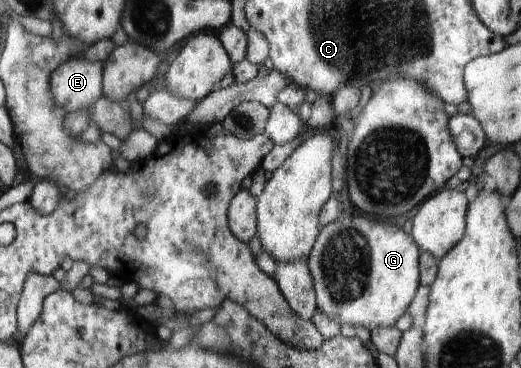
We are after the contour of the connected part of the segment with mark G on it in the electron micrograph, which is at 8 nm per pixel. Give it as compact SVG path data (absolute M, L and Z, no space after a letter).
M362 214L344 216L336 222L322 226L313 249L307 258L314 291L318 299L318 312L336 324L352 324L369 331L380 327L394 327L396 320L410 308L422 282L418 282L419 247L413 238L396 228L392 222L374 222Z

